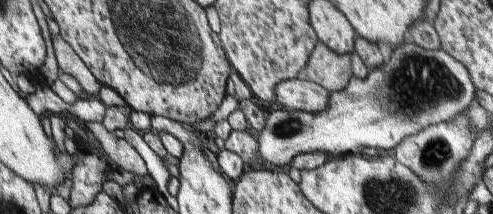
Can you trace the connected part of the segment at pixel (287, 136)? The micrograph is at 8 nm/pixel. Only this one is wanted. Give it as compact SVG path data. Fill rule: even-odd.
M405 43L403 45L396 46L391 56L391 61L386 65L382 64L380 67L376 67L368 73L368 76L364 78L358 78L356 75L352 75L348 84L339 91L334 91L329 94L329 101L326 108L321 113L311 113L306 111L291 111L291 110L274 110L266 119L266 127L258 136L259 155L261 156L260 166L271 169L287 169L291 160L300 153L324 153L328 158L340 157L342 155L362 155L364 148L376 148L376 150L387 150L395 148L400 144L401 140L406 139L409 136L418 134L421 130L428 128L430 125L437 125L438 123L447 123L456 118L458 114L464 113L470 107L470 102L475 97L475 86L471 81L467 68L460 64L453 56L450 56L448 52L444 52L442 48L431 51L418 46L416 43Z

